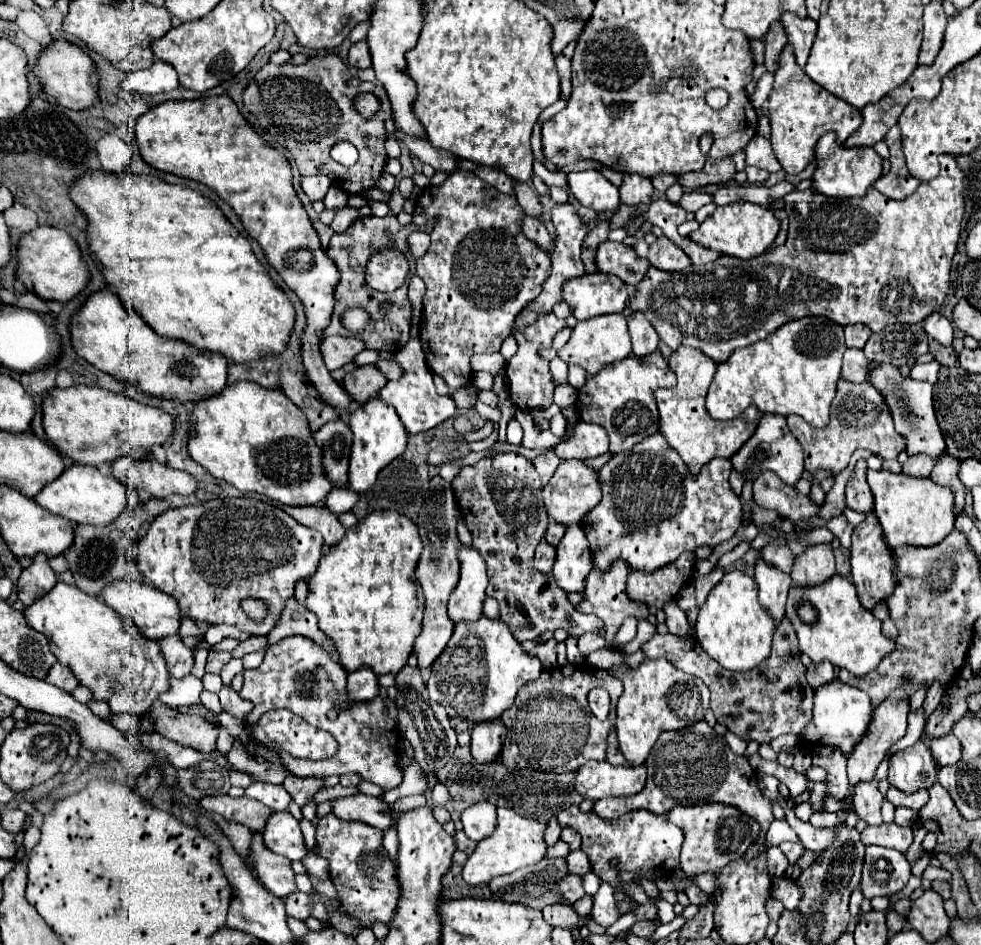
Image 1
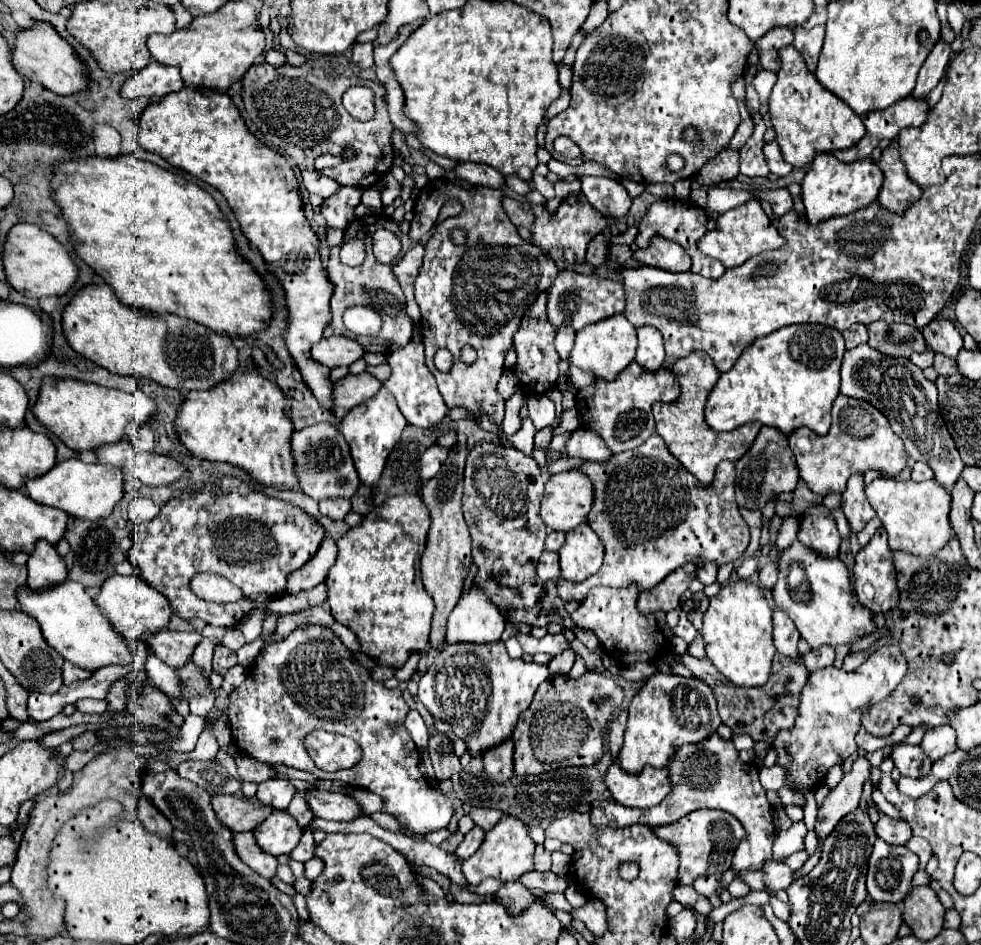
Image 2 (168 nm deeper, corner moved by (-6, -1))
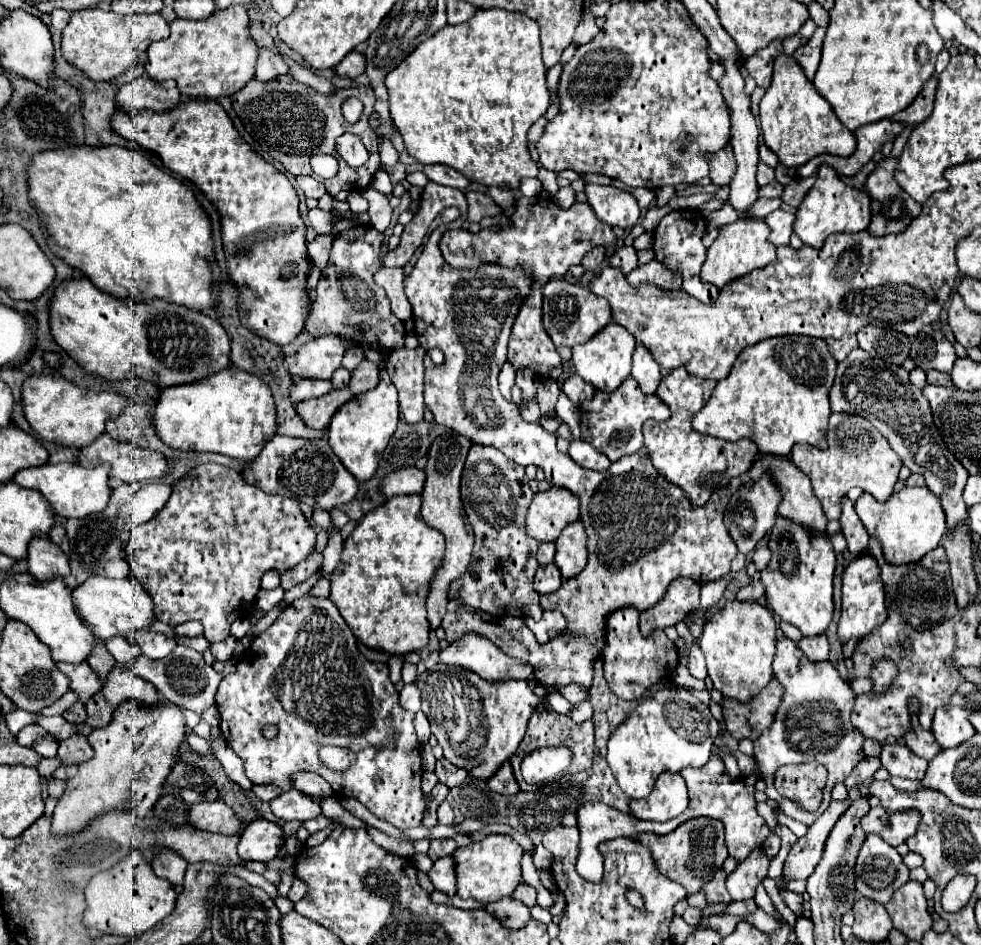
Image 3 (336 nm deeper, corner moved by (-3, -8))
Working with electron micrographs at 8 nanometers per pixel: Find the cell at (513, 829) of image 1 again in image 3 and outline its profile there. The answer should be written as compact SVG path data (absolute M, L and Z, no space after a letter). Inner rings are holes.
M489 835L483 841L475 841L469 847L459 847L455 855L457 871L457 895L461 899L475 899L481 903L497 901L511 895L521 883L521 845L511 835Z

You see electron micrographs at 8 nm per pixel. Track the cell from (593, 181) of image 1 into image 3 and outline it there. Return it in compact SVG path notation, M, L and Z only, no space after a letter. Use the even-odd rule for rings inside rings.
M585 185L587 203L593 207L597 219L617 225L621 229L631 229L639 219L639 207L631 193L621 191L613 185Z

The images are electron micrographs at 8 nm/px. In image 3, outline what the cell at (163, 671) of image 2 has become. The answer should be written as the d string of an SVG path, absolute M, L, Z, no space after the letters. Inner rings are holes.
M109 639L105 647L115 657L115 661L121 665L127 665L133 659L141 657L141 649L131 639Z

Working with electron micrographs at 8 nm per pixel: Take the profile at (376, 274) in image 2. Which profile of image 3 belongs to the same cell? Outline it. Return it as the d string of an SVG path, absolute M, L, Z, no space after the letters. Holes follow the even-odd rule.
M357 225L335 235L333 253L323 269L315 303L309 319L305 321L305 329L311 333L311 337L317 339L331 333L337 337L347 337L357 345L371 343L379 351L395 351L403 347L405 325L393 315L385 291L373 283L373 275L383 269L381 255L375 251L381 249L383 237L385 235L375 231L371 225Z

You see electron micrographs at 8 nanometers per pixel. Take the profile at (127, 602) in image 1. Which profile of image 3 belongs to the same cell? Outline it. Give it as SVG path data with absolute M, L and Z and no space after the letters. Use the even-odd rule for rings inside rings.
M89 577L81 587L73 589L73 603L77 613L89 625L89 629L103 641L111 637L131 637L139 629L149 629L153 623L153 601L149 593L133 579L109 579L109 577Z

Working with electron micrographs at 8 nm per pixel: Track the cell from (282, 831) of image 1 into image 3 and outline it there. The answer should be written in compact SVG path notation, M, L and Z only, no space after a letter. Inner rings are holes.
M267 819L251 821L249 827L241 833L237 845L241 859L245 861L271 861L279 855L283 845L283 829Z

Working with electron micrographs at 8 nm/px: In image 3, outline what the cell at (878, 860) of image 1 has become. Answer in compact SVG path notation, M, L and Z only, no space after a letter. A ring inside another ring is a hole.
M867 833L855 865L855 883L857 883L859 895L885 905L893 897L893 891L897 891L897 887L905 885L907 881L909 881L909 867L903 863L903 857L879 835Z

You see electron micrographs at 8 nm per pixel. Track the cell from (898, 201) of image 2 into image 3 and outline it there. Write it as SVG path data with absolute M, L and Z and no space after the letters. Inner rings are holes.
M889 157L889 159L881 159L877 163L877 167L871 171L871 175L867 177L863 189L871 195L871 223L867 227L867 231L871 235L889 235L889 233L901 233L905 231L905 227L911 223L913 217L917 217L921 213L921 205L911 199L899 185L897 181L893 179L893 171L895 171L895 165L897 165L897 159L895 157Z

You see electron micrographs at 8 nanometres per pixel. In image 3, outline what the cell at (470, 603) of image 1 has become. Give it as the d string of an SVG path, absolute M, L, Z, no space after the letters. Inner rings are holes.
M465 635L465 639L459 639L457 643L441 649L439 655L441 663L471 669L489 681L507 677L527 679L533 675L533 667L523 667L519 659L505 655L483 635Z

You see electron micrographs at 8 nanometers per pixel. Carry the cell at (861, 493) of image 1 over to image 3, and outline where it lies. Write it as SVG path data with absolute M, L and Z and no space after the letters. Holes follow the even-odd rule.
M849 497L841 499L841 507L843 507L843 515L839 521L841 521L841 531L847 539L847 549L851 551L851 555L859 555L867 547L869 533L865 531L865 525L861 523L855 505L849 501Z

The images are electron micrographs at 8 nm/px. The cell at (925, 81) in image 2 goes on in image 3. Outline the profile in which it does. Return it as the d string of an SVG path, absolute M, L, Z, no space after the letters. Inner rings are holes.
M931 75L931 79L925 81L925 87L921 89L921 95L917 95L917 99L905 111L897 113L893 119L903 121L905 125L919 125L925 117L931 115L935 93L937 93L937 75Z

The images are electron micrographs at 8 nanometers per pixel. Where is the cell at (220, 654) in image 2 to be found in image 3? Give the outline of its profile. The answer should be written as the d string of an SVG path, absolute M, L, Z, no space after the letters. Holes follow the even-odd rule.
M227 637L227 639L221 641L221 643L213 643L209 649L211 649L211 653L213 653L213 657L215 657L217 661L225 663L225 661L231 659L235 647L237 647L237 641L235 641L233 637Z

